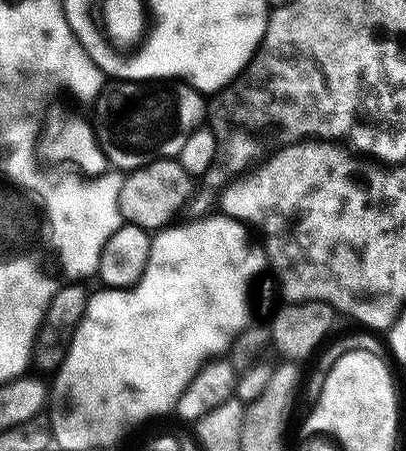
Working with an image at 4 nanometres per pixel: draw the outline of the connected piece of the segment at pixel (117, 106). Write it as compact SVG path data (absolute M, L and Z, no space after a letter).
M117 81L102 90L96 107L97 140L108 159L108 166L121 173L134 171L156 159L176 159L187 137L191 137L191 133L202 127L207 119L206 96L189 83L180 81Z

